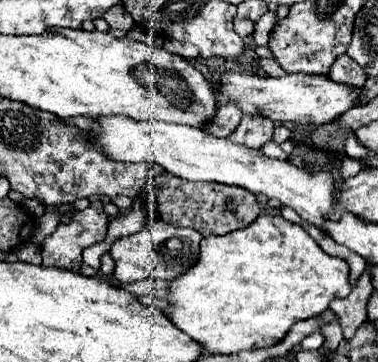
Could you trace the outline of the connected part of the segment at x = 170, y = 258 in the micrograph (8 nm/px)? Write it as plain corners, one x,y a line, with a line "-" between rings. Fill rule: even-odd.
160,219
146,223
138,233
126,235
114,241
110,249
110,255
116,265
114,277
120,283
134,283
134,281
148,279
148,277
160,277
164,281
170,281
182,275
186,269
190,269
198,261
200,241
202,241
202,235
194,229
172,227

